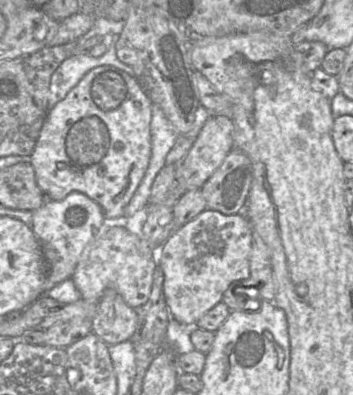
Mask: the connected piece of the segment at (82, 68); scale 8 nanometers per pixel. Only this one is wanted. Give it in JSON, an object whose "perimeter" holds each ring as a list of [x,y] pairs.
{"perimeter":[[[114,35],[108,51],[101,57],[95,58],[88,53],[73,54],[59,65],[51,77],[48,111],[62,101],[70,90],[93,68],[104,65],[113,66],[134,77],[133,68],[117,58],[116,45],[118,40],[119,36]]]}

